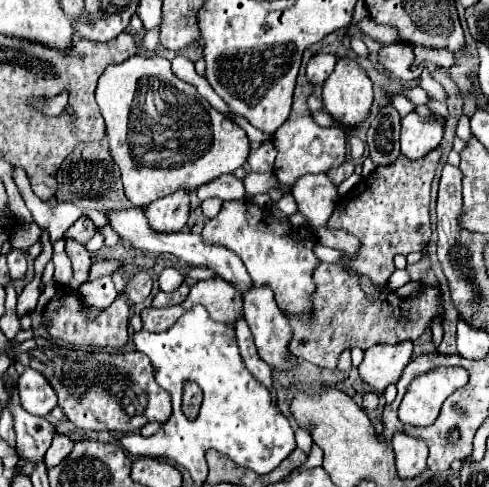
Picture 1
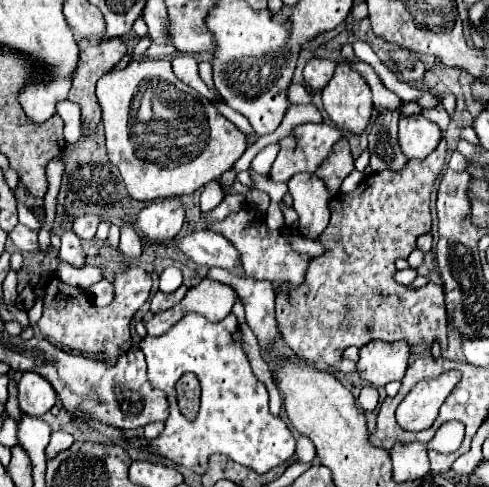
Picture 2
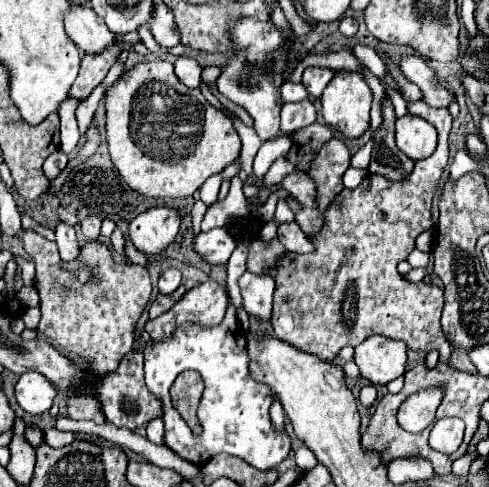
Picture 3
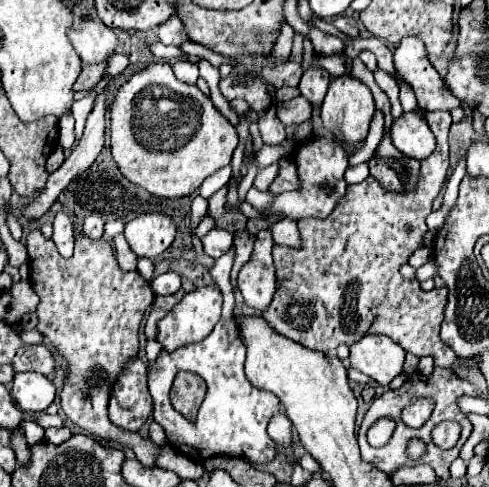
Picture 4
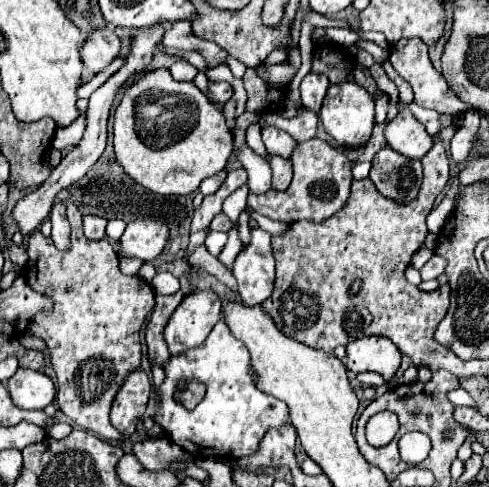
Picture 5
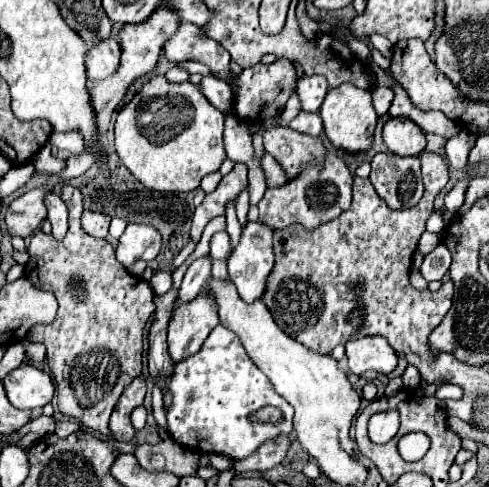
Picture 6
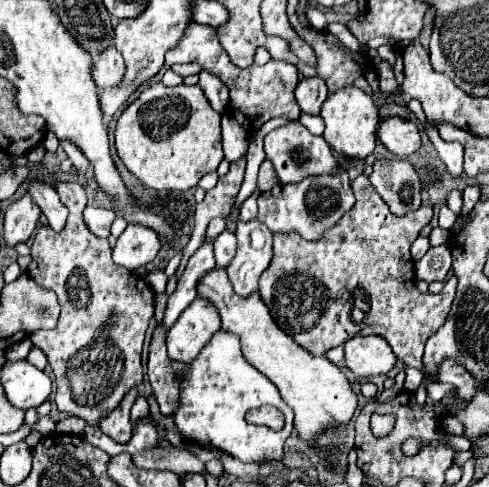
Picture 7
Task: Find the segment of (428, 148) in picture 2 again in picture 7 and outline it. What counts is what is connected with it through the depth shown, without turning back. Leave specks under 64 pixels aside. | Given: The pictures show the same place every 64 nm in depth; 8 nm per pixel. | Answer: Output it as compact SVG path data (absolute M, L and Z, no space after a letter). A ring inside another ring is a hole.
M402 116L384 118L378 126L378 138L396 156L408 156L420 148L420 132L416 122Z

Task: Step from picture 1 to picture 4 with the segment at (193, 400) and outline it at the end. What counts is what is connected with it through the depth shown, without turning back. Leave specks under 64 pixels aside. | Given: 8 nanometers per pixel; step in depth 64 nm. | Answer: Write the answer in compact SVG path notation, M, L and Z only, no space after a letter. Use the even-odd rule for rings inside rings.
M180 372L174 380L172 392L170 392L170 400L172 406L178 412L184 412L184 416L189 419L190 414L196 416L198 406L204 400L204 382L200 380L200 376L192 374L192 372Z

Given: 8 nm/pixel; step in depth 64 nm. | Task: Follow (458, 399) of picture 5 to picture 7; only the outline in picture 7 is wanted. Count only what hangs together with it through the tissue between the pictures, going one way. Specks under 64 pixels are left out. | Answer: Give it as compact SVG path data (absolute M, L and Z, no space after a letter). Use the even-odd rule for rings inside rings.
M424 382L424 386L426 386L428 396L430 396L434 402L442 400L446 392L452 392L452 390L454 390L454 386L450 386L450 384L442 384L442 382Z

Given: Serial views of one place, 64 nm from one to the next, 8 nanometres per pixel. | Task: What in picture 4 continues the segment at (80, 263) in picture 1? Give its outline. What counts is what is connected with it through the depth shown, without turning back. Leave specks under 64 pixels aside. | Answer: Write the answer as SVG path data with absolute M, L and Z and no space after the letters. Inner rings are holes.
M58 212L54 216L54 234L52 234L52 240L58 248L58 252L62 256L72 256L72 250L74 250L74 236L72 236L72 220L68 214L64 212Z

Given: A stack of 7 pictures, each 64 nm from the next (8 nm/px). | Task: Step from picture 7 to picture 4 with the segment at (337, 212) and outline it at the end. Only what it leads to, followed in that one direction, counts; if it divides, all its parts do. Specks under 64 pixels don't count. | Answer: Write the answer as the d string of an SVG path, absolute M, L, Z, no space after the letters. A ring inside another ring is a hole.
M316 138L310 142L304 142L298 146L298 150L292 152L296 168L298 168L298 180L300 188L292 192L282 192L282 194L272 194L272 192L260 192L256 188L250 188L246 202L254 206L260 214L268 216L284 216L290 220L302 220L302 218L326 218L332 214L336 208L338 200L346 192L346 180L344 172L348 168L348 156L344 148L328 138Z

